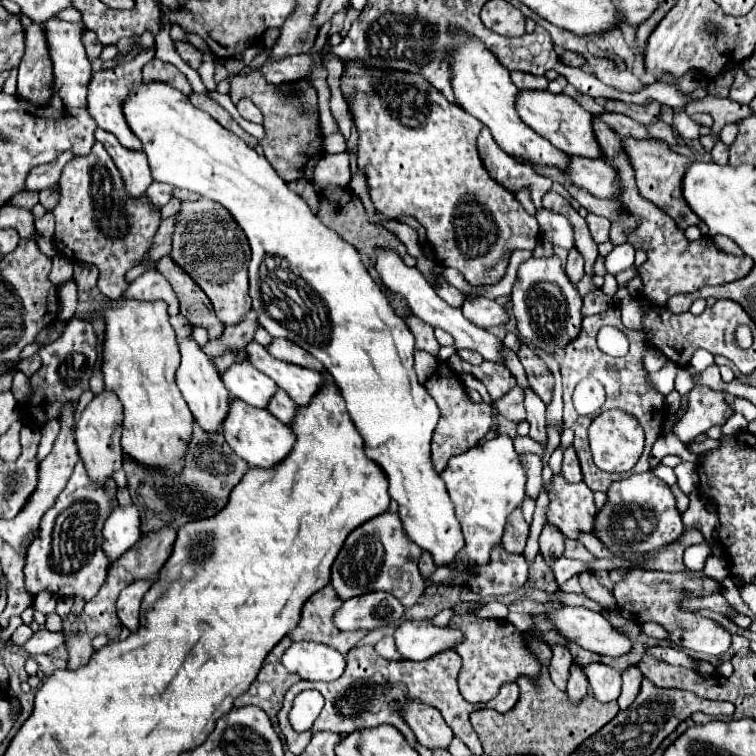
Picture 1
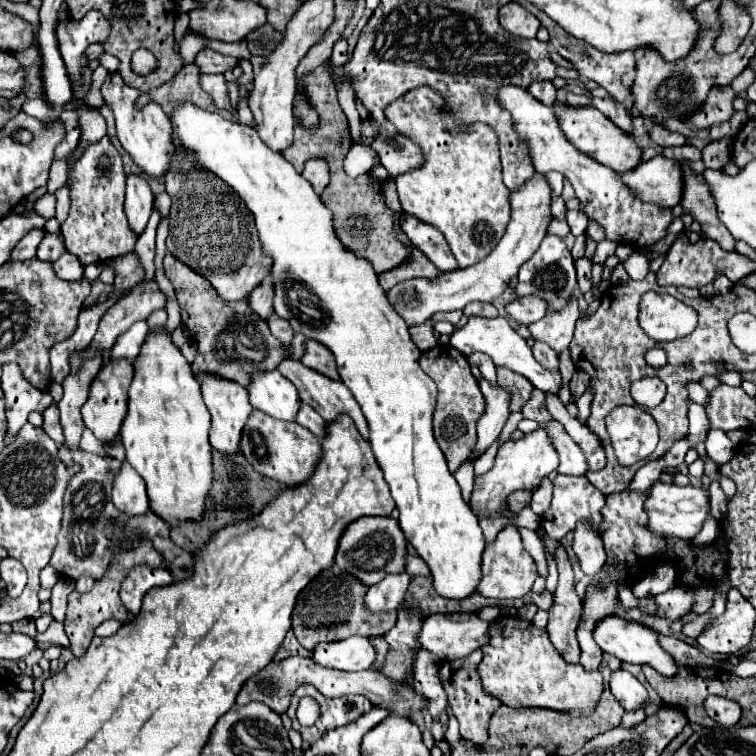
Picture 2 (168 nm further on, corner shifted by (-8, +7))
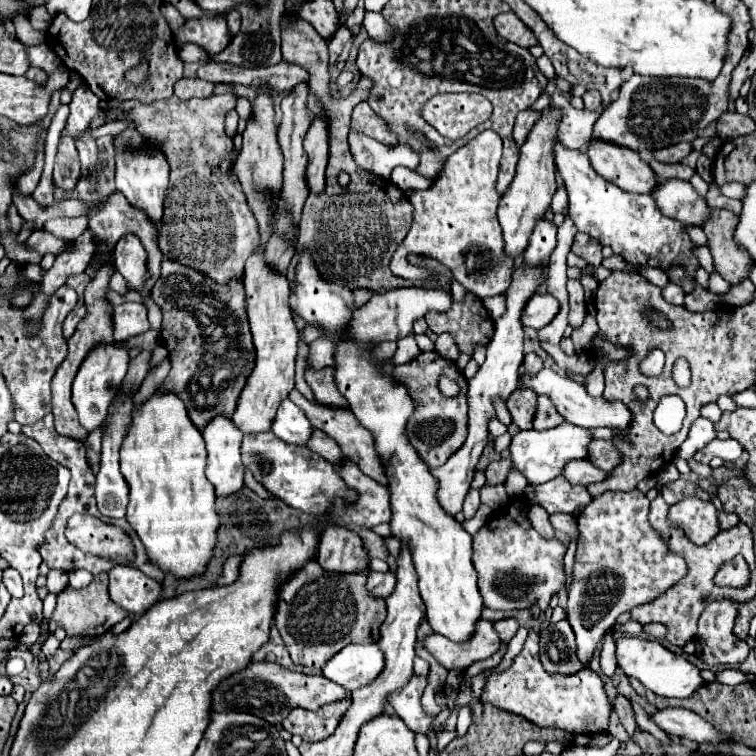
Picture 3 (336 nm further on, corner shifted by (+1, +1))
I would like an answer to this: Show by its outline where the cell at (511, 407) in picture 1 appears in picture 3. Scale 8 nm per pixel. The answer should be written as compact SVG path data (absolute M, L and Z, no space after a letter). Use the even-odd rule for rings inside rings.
M538 396L538 410L536 410L536 418L534 418L534 428L548 430L548 428L556 428L562 422L564 422L564 418L556 412L556 406L552 404L552 400L548 400L548 396Z

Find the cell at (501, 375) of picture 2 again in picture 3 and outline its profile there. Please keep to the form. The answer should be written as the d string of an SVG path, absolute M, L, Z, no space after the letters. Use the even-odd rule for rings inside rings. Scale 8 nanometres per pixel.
M518 388L510 398L508 398L508 410L512 414L514 424L520 430L530 430L532 428L532 416L536 414L536 392L528 392L528 388Z

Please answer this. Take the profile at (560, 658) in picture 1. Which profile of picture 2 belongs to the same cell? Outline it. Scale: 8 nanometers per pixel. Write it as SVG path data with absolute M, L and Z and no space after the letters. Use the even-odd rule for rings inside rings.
M557 542L555 560L559 568L559 584L553 594L553 606L549 610L547 632L553 646L565 658L565 662L577 664L579 662L577 626L579 626L583 606L581 606L581 598L575 594L573 570L571 570L565 546L561 542Z

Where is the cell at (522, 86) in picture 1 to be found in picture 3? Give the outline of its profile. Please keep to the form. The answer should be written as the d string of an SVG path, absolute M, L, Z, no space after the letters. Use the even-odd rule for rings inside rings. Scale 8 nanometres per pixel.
M522 110L518 116L516 116L516 124L514 124L514 132L512 136L516 138L516 144L524 144L532 124L540 118L540 112L532 112L532 110Z

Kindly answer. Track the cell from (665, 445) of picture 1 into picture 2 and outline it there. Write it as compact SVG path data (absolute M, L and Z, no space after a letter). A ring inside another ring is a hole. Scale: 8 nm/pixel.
M709 430L707 434L707 454L711 458L715 458L715 462L721 466L725 462L729 462L733 458L733 454L737 452L737 444L733 444L725 432L721 430Z

